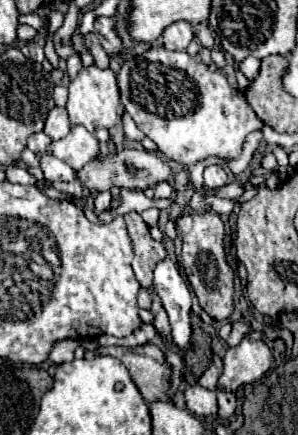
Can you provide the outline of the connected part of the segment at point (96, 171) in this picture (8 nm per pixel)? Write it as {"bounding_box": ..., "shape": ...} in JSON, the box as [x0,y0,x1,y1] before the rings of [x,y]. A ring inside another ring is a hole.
{"bounding_box":[76,148,172,194],"shape":[[[122,148],[122,150],[116,150],[114,154],[98,156],[98,162],[96,162],[96,158],[90,162],[92,162],[92,166],[78,170],[76,178],[84,184],[84,188],[88,188],[90,192],[96,192],[96,194],[100,194],[104,190],[112,190],[112,188],[128,188],[128,190],[142,190],[144,192],[146,188],[154,188],[156,184],[166,182],[172,176],[172,168],[168,166],[168,162],[148,150]],[[100,158],[106,158],[106,160],[100,160]]]}

